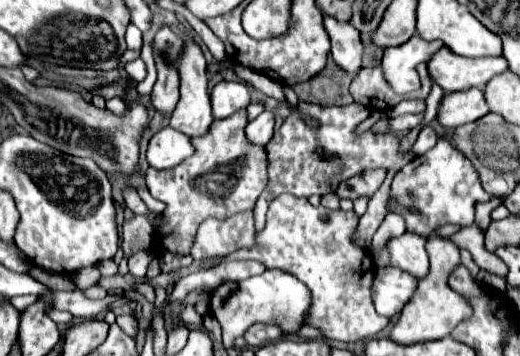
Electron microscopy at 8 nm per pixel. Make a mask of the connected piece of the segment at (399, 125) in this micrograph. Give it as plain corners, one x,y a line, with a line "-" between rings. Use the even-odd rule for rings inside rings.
404,114
396,118
388,118
388,130
390,132
408,132
414,126
418,126
422,120
422,114

